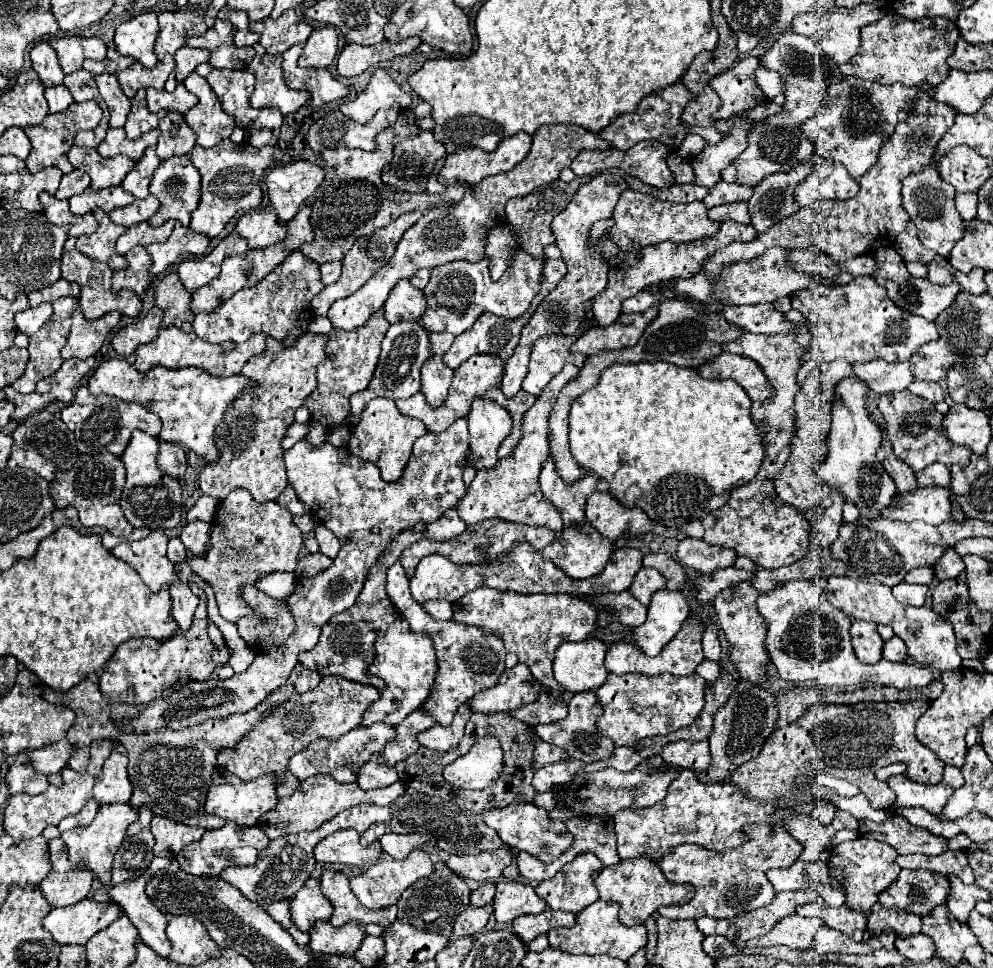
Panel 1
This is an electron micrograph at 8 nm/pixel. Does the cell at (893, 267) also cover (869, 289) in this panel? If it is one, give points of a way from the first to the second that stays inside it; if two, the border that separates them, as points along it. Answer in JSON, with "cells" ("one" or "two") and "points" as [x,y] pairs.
{"cells":"two","points":[[872,275],[881,286],[886,288],[889,298],[899,308],[911,314],[923,316],[927,320],[935,321]]}

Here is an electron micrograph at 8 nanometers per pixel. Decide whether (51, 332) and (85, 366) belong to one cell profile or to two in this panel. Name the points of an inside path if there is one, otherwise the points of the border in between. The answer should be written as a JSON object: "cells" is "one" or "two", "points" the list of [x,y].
{"cells":"two","points":[[36,391],[37,384],[41,380],[56,374],[64,361]]}

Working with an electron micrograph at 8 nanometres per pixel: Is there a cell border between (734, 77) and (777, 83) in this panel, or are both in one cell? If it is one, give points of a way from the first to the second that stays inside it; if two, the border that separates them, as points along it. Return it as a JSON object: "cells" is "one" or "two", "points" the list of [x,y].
{"cells":"two","points":[[762,65],[754,73],[753,78],[757,81],[757,84],[761,87],[761,90],[765,93],[767,100]]}

